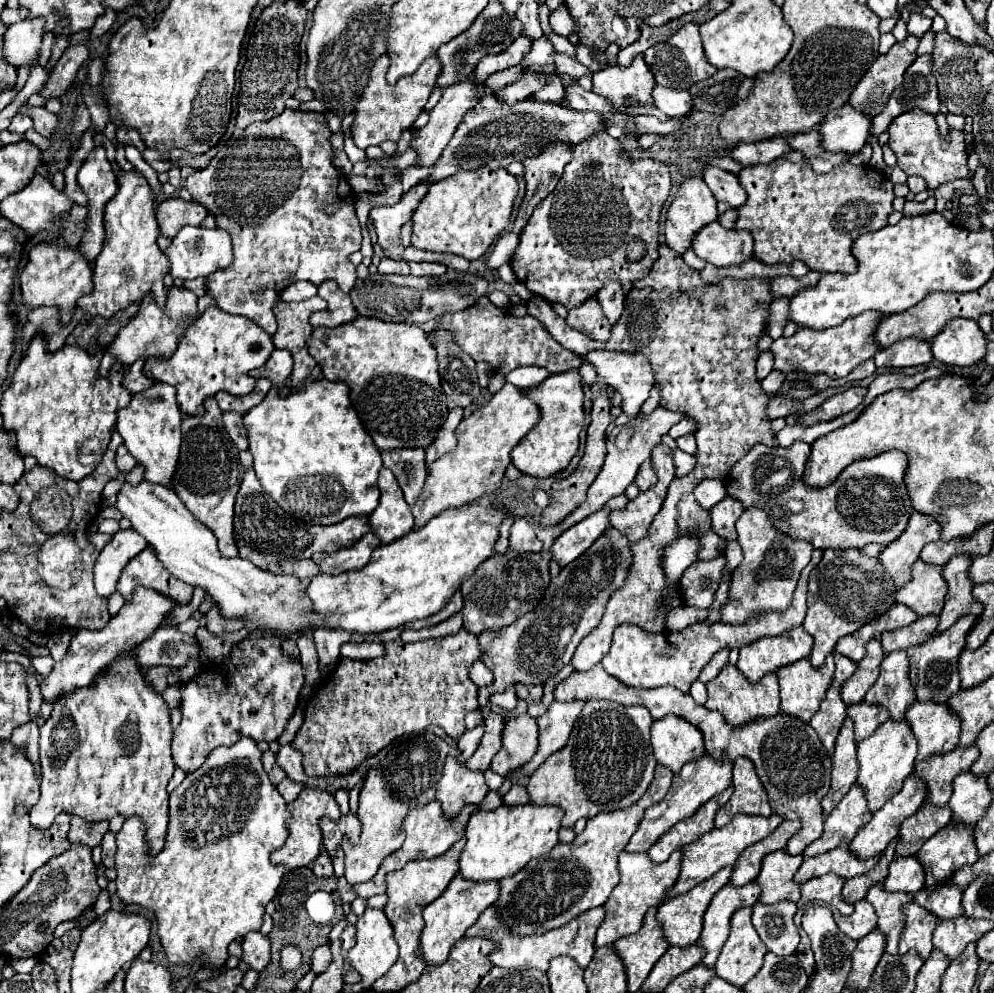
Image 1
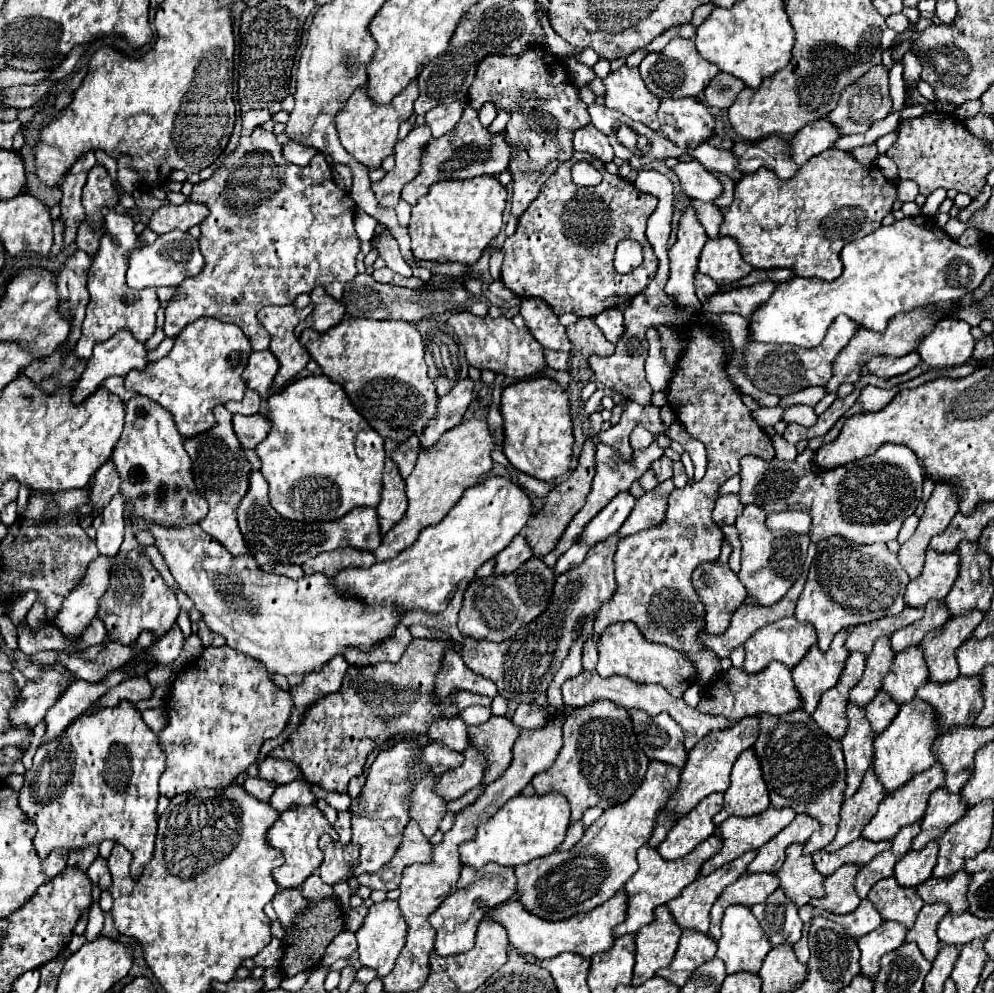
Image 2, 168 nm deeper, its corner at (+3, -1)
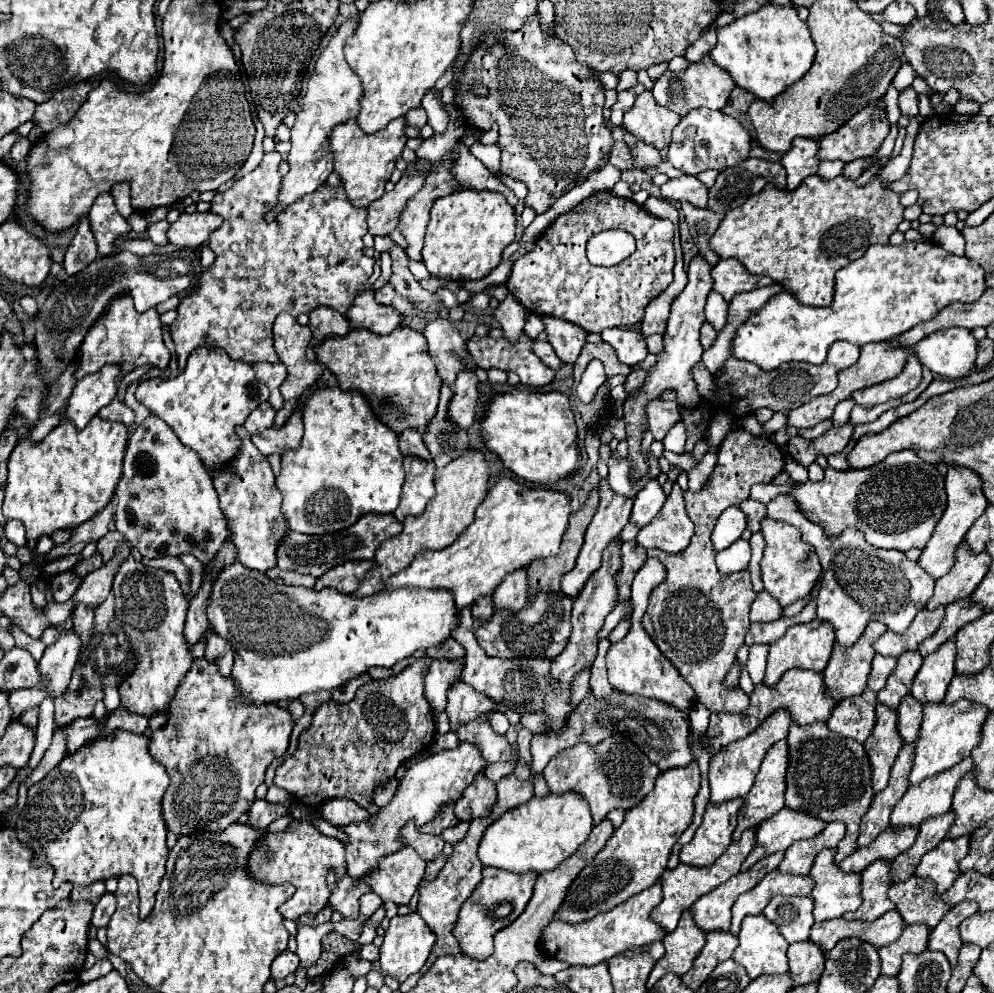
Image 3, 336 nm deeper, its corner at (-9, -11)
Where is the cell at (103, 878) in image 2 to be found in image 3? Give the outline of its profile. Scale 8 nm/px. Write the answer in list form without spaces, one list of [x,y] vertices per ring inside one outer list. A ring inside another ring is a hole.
[[[104,894],[100,898],[100,902],[94,906],[94,914],[92,914],[92,924],[96,928],[102,928],[110,922],[112,914],[116,910],[116,900],[114,900],[114,894]]]

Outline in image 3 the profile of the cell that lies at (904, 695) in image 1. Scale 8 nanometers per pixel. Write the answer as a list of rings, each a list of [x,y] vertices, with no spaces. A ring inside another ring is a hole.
[[[950,638],[936,652],[924,658],[924,664],[912,684],[912,696],[924,704],[942,702],[952,678],[956,676],[954,660],[956,660],[956,646],[954,638]]]

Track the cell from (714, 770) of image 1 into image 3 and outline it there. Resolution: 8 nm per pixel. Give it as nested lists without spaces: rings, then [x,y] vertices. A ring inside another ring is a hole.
[[[780,708],[776,710],[774,714],[770,714],[762,726],[758,726],[750,736],[742,738],[742,740],[736,740],[732,744],[728,744],[726,748],[722,748],[722,752],[718,752],[718,756],[714,756],[710,760],[710,790],[712,790],[712,796],[710,800],[720,804],[720,802],[726,802],[730,798],[738,798],[738,796],[746,796],[748,790],[752,788],[754,784],[754,778],[760,770],[760,764],[768,752],[768,748],[786,738],[788,736],[788,728],[792,724],[792,716],[788,710]]]

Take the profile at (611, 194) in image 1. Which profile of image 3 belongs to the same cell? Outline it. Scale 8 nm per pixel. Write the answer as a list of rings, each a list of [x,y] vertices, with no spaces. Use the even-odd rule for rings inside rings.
[[[594,192],[578,206],[582,208],[558,216],[542,232],[536,248],[514,262],[506,288],[530,312],[572,322],[586,332],[630,328],[642,322],[644,308],[672,282],[674,226],[670,220],[650,216],[632,200],[618,198],[612,192]],[[612,228],[628,230],[636,238],[636,252],[618,266],[592,266],[586,258],[588,238]]]

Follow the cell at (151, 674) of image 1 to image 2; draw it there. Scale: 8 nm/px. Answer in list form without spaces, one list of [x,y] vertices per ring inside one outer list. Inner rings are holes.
[[[132,678],[122,682],[122,686],[116,686],[106,694],[106,698],[100,698],[94,706],[116,706],[118,700],[130,700],[130,702],[140,702],[152,698],[152,686],[148,678]]]

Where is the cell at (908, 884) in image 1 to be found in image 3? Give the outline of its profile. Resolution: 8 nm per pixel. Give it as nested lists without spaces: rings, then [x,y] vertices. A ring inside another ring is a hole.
[[[970,836],[946,838],[938,848],[930,850],[916,868],[916,876],[932,878],[938,886],[938,892],[946,892],[954,880],[960,876],[960,860],[968,854]]]

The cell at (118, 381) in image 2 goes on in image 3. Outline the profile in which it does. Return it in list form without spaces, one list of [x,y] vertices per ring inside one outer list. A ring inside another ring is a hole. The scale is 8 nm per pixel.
[[[112,400],[108,406],[104,406],[100,412],[98,412],[98,416],[104,420],[110,420],[110,422],[122,422],[122,424],[126,424],[126,426],[130,426],[132,422],[134,422],[134,412],[128,408],[128,406],[124,406],[124,402],[120,402],[120,400]]]

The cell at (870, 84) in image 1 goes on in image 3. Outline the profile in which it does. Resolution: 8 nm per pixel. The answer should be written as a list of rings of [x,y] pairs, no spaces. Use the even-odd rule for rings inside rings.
[[[876,102],[848,120],[842,128],[838,128],[838,132],[822,136],[818,160],[842,160],[844,164],[848,164],[852,160],[872,156],[890,132],[890,124],[886,118],[882,122],[870,120],[874,106]]]

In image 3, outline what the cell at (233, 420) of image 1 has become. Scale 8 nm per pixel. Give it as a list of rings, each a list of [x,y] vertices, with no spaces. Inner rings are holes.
[[[302,404],[296,408],[296,412],[288,418],[288,422],[276,430],[276,428],[268,428],[266,432],[258,432],[252,436],[254,446],[262,452],[262,454],[284,454],[286,450],[296,450],[300,446],[302,440]]]

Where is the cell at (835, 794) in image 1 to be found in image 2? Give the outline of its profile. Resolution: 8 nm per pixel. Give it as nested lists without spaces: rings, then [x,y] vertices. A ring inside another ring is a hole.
[[[848,704],[846,718],[848,718],[848,730],[842,736],[840,744],[842,744],[842,752],[844,752],[844,760],[846,760],[844,798],[850,798],[858,790],[862,776],[866,774],[866,770],[870,766],[874,734],[870,730],[870,726],[866,726],[866,718],[864,718],[860,706]]]

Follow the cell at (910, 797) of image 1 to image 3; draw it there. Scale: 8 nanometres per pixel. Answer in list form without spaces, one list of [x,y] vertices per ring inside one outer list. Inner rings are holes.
[[[966,758],[950,770],[932,776],[930,780],[922,780],[922,784],[908,786],[906,796],[902,796],[892,810],[892,826],[920,826],[932,816],[946,814],[952,808],[952,796],[958,780],[970,772],[972,766],[972,758]]]

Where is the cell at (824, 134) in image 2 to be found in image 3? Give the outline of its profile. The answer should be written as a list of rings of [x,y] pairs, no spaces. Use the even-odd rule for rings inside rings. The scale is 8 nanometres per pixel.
[[[794,140],[792,148],[782,156],[780,164],[786,170],[786,190],[796,190],[806,176],[816,174],[818,140]]]

